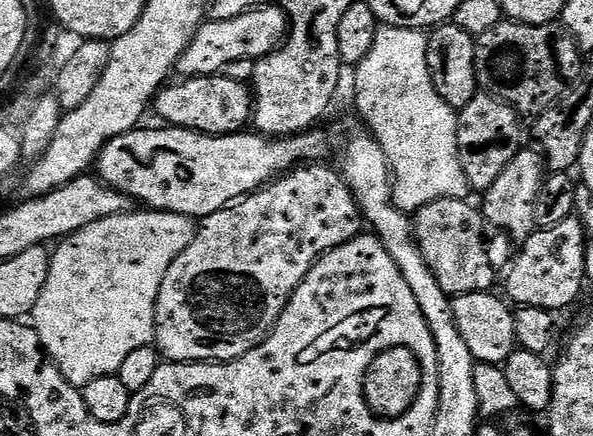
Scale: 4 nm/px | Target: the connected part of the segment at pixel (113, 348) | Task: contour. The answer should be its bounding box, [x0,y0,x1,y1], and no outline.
[31,210,198,388]

